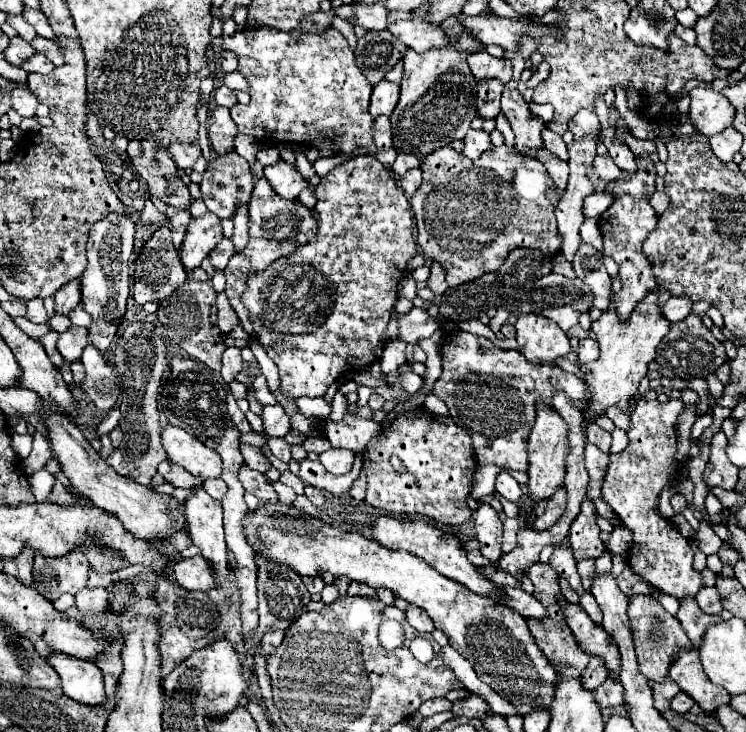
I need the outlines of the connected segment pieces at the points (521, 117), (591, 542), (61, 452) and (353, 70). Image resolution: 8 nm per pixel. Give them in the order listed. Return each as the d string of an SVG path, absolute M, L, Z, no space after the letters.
M504 89L502 93L502 113L512 125L512 131L516 135L516 151L526 149L540 149L542 147L542 129L546 127L542 119L534 117L530 113L528 103L516 89Z
M590 497L582 501L582 511L574 519L568 539L574 551L575 560L582 557L600 557L604 551L604 543L600 539L600 527L596 525L596 507Z
M50 415L48 419L42 419L44 425L48 427L50 441L56 453L56 459L62 465L64 475L70 479L70 483L88 497L98 509L114 515L120 519L126 531L130 531L134 537L156 543L156 541L166 541L168 537L186 531L188 521L186 521L186 505L176 501L172 495L162 495L156 493L154 487L144 487L128 477L118 475L86 441L82 435L80 427L64 417L64 415Z
M244 29L240 33L234 33L232 37L224 37L222 49L230 49L230 51L234 51L238 55L238 71L244 77L248 77L250 87L252 87L252 91L250 91L250 97L252 97L250 105L248 107L236 105L236 107L230 109L232 119L236 121L240 133L252 135L260 143L272 143L272 145L276 145L276 143L298 143L298 145L304 145L304 147L312 145L312 147L320 149L322 155L326 155L326 157L330 157L330 155L342 155L342 153L352 153L352 151L358 153L358 147L364 147L364 149L368 149L370 155L376 155L378 149L374 147L374 141L372 141L372 135L374 135L374 119L372 119L372 115L368 111L368 107L370 107L370 95L372 95L372 85L368 83L368 79L356 67L354 53L350 51L348 41L344 39L344 35L340 31L326 29L326 31L320 31L320 33L300 33L300 31L286 33L286 31L278 31L278 29Z

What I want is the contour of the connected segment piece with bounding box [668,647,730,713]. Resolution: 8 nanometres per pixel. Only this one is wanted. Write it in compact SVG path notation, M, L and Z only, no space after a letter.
M684 647L674 657L670 671L670 679L674 679L684 693L688 693L706 713L714 713L720 705L730 703L730 693L724 687L714 685L702 669L700 653L694 647Z

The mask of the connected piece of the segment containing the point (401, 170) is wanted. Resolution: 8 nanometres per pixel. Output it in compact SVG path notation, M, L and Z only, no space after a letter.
M398 153L392 169L398 173L398 177L402 177L408 169L414 169L418 165L420 165L420 161L416 159L416 155L412 155L412 153Z

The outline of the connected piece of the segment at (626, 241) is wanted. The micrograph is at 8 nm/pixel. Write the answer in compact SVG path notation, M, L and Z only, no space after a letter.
M650 155L636 157L636 165L638 165L636 173L622 171L618 179L606 183L606 191L612 193L614 201L612 201L610 209L604 211L598 219L600 229L602 229L602 241L604 241L602 253L612 257L618 263L620 279L624 285L622 291L618 291L614 295L614 307L616 307L620 319L628 319L630 313L634 311L634 307L646 297L646 293L650 289L658 287L654 271L652 271L652 261L642 251L642 243L646 241L646 237L654 231L654 227L658 223L656 211L648 203L650 195L654 193L656 169L654 169L654 163L650 161Z

